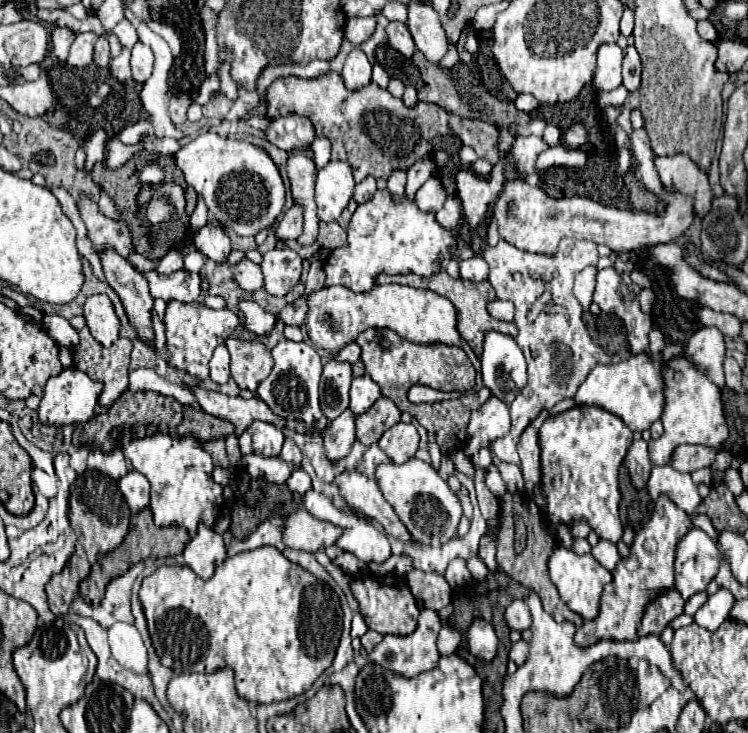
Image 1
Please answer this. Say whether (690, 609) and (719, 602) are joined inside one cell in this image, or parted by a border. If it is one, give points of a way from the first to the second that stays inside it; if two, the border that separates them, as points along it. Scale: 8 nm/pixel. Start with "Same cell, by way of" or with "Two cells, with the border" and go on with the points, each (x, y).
Two cells, with the border (693, 616), (696, 614), (696, 611), (698, 611), (698, 609), (700, 609), (700, 607), (702, 607), (704, 603), (706, 603), (709, 596)

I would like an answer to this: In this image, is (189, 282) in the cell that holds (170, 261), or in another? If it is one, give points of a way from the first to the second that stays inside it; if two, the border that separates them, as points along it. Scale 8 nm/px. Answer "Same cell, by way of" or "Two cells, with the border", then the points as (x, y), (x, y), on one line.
Two cells, with the border (157, 270), (158, 273), (161, 274), (170, 274), (173, 272), (179, 272), (179, 270), (186, 269)

